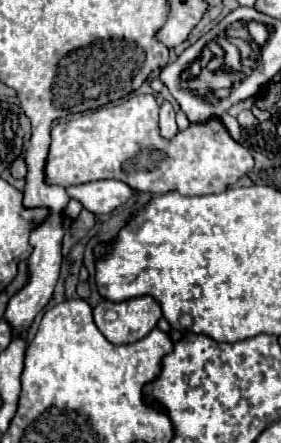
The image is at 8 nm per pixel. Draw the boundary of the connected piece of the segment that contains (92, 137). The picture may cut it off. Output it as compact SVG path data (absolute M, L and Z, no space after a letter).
M133 95L121 105L99 107L93 113L87 113L75 121L57 123L51 131L51 151L45 165L45 175L47 183L63 187L89 183L97 179L119 179L135 191L145 191L155 195L167 193L171 189L177 189L181 195L209 195L209 193L221 193L229 185L235 185L251 169L253 169L251 153L227 133L221 119L191 123L185 131L177 131L175 137L165 139L159 133L157 99L153 95Z

